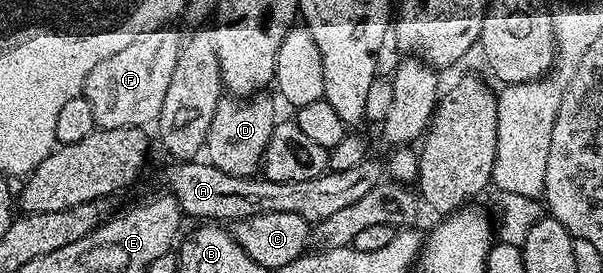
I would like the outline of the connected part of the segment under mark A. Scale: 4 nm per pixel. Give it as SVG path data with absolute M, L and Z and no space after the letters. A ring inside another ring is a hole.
M374 158L362 160L350 170L322 172L317 178L309 178L305 182L273 182L258 175L237 177L236 174L227 174L206 162L177 162L173 166L171 173L167 176L166 191L179 203L179 211L184 217L196 216L196 221L199 222L227 222L223 220L234 222L253 218L253 214L298 214L299 217L305 218L308 224L314 226L320 224L325 218L331 217L344 206L350 206L352 202L365 198L365 194L369 194L369 190L376 188L385 176L384 165L380 161L378 164Z

